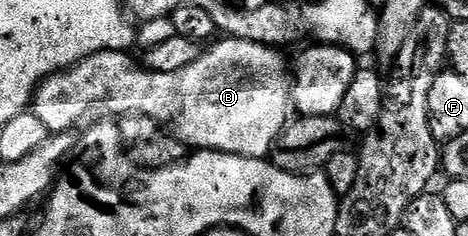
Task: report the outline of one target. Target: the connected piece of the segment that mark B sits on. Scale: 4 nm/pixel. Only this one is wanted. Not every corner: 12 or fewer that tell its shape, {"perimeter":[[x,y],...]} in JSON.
{"perimeter":[[228,36],[179,72],[95,52],[46,78],[50,135],[92,106],[180,116],[265,158],[291,110],[287,62]]}

